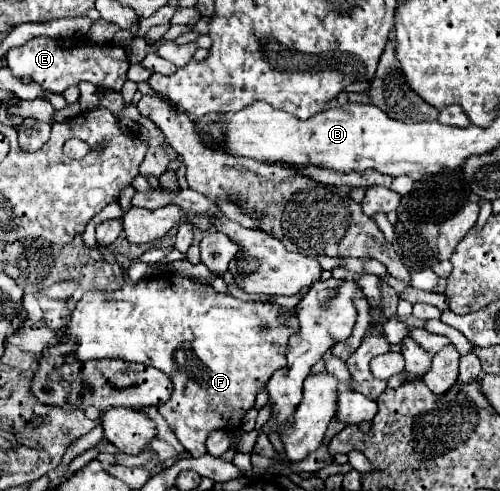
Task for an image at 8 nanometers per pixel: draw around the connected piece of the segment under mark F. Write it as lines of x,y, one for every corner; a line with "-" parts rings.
154,275
132,283
124,281
122,289
104,291
88,289
76,303
62,339
76,343
76,357
88,359
124,359
152,365
164,371
172,383
172,397
160,405
160,415
176,433
178,441
192,457
206,453
204,441
212,429
240,427
244,413
254,405
256,393
276,369
286,365
286,343
298,331
298,319
282,317
282,307
268,301
240,301
232,295
216,293
210,285
186,279
182,275

